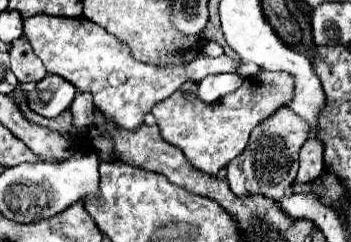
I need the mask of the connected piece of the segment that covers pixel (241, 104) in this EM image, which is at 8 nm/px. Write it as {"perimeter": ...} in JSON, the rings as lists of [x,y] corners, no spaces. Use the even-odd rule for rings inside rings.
{"perimeter":[[[259,71],[257,75],[245,79],[241,89],[225,95],[219,103],[207,105],[199,101],[195,93],[187,97],[183,91],[177,91],[165,101],[153,105],[153,115],[161,129],[161,137],[167,143],[179,147],[193,169],[209,177],[217,177],[219,171],[245,149],[251,129],[265,121],[265,117],[273,115],[277,109],[285,107],[293,95],[293,77],[289,77],[289,73]]]}

